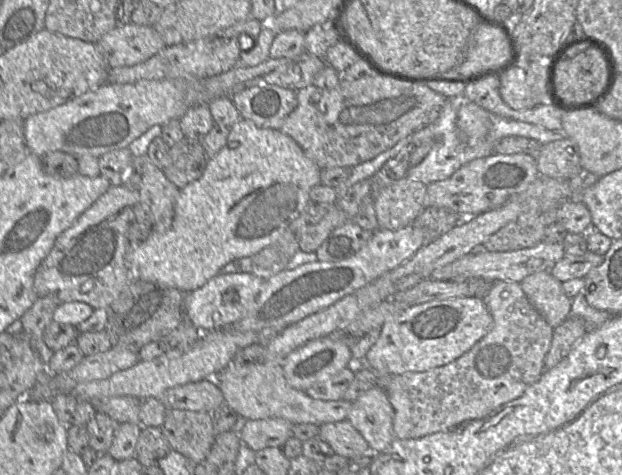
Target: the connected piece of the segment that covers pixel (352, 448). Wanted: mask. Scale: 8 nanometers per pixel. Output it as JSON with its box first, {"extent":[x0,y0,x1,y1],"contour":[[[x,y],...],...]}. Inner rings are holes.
{"extent":[318,419,369,459],"contour":[[[347,419],[320,425],[318,436],[330,445],[334,454],[347,459],[369,452],[367,441]]]}

